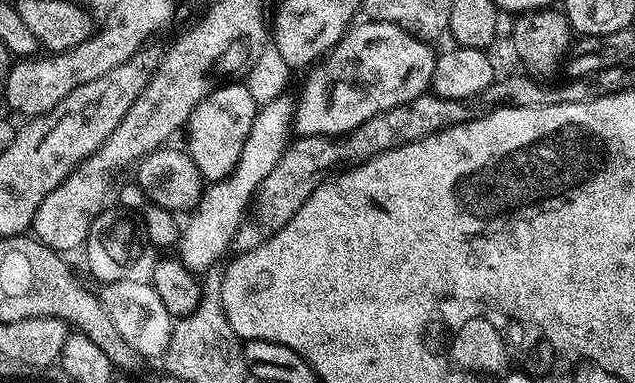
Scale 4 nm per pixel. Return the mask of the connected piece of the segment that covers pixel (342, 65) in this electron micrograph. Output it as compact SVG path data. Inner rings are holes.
M372 18L364 21L366 24L360 24L360 22L354 23L346 32L343 39L340 40L334 47L332 52L324 59L324 62L320 65L321 69L310 78L305 84L305 90L299 101L295 106L295 128L302 136L342 136L344 132L350 132L355 130L363 122L367 122L367 118L375 118L375 114L383 114L387 110L392 108L398 108L404 104L409 104L415 98L426 95L430 91L433 83L433 71L435 70L435 62L437 56L435 52L432 52L430 45L424 40L418 40L417 37L412 36L410 32L405 32L397 24L391 22L383 22L382 20L375 20Z

